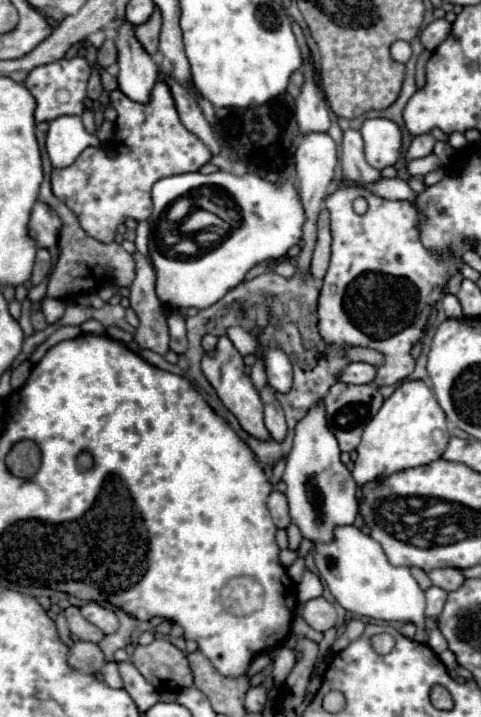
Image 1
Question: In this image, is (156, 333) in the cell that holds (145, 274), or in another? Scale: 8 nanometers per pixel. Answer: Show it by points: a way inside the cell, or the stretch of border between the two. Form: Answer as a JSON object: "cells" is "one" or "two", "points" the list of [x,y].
{"cells":"one","points":[[150,304]]}

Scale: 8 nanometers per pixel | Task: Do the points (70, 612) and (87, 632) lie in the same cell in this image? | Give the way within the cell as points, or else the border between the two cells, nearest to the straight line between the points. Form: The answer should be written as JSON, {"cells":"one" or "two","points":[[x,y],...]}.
{"cells":"one","points":[[76,623]]}

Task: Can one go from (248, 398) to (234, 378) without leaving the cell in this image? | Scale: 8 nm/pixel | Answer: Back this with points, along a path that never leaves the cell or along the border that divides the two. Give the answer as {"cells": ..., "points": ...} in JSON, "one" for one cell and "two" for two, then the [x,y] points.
{"cells":"one","points":[[227,388]]}

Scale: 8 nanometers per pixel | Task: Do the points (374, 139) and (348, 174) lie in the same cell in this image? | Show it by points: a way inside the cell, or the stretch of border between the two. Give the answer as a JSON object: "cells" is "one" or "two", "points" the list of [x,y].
{"cells":"two","points":[[360,130],[364,141],[364,154],[367,163],[369,163],[369,165],[371,165],[371,167],[374,167],[375,169],[382,170]]}

